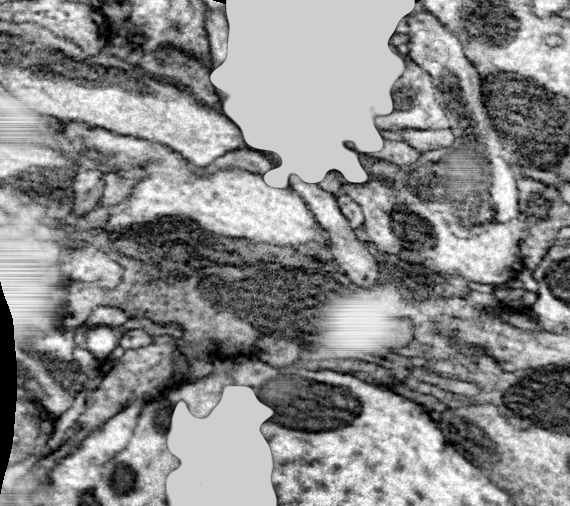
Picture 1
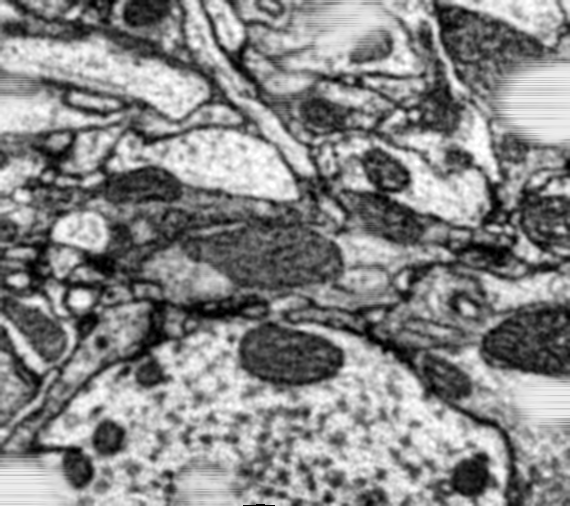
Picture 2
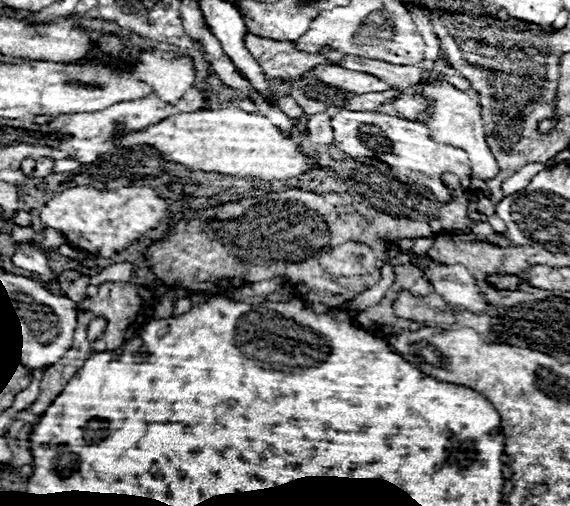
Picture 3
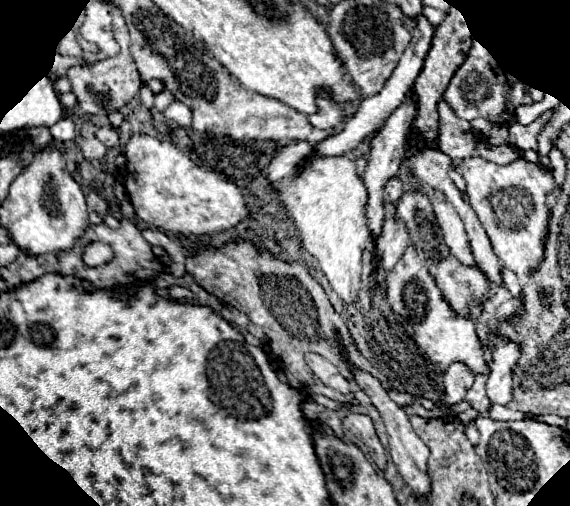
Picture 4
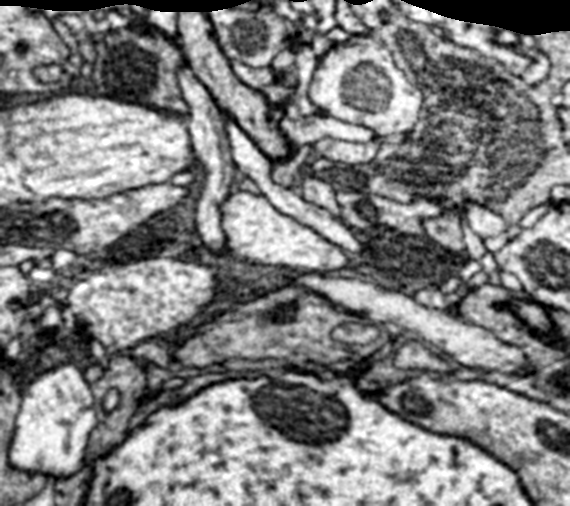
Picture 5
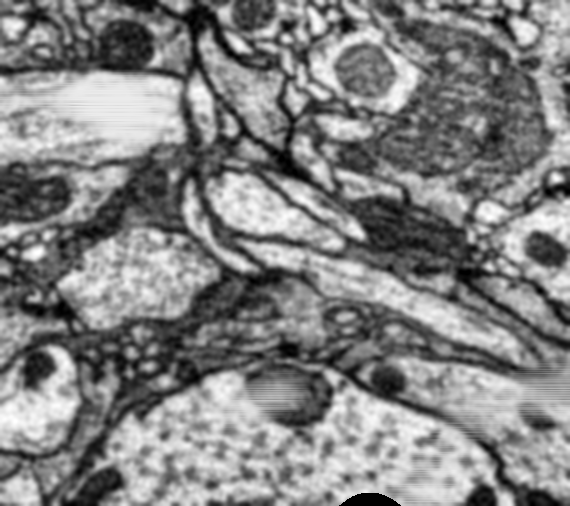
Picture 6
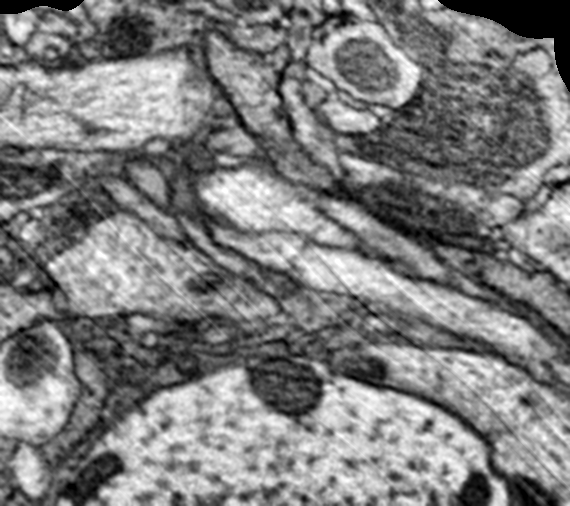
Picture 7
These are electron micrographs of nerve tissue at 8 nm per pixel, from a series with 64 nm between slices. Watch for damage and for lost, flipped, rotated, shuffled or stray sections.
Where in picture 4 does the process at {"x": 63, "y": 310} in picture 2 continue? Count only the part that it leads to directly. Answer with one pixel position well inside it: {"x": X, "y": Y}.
{"x": 92, "y": 148}

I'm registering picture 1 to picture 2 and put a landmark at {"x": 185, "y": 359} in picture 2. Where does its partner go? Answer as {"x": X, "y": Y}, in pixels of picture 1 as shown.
{"x": 204, "y": 404}

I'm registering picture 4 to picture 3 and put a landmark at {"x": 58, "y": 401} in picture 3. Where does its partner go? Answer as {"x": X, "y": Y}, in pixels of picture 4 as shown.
{"x": 28, "y": 281}

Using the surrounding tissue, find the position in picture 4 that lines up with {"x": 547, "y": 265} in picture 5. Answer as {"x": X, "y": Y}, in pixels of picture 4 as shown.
{"x": 508, "y": 454}

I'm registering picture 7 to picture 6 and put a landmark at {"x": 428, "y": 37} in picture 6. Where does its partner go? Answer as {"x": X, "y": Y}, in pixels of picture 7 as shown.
{"x": 427, "y": 37}

